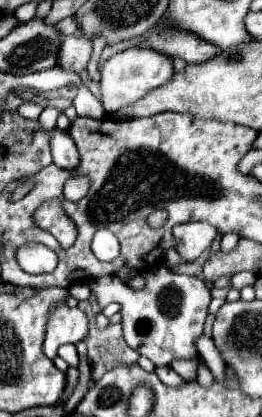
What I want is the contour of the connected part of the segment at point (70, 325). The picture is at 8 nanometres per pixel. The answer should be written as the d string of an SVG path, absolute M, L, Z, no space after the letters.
M59 305L49 311L47 319L47 331L45 331L45 343L43 353L49 359L55 359L55 353L59 345L63 343L79 343L87 335L87 317L79 307L67 307Z

